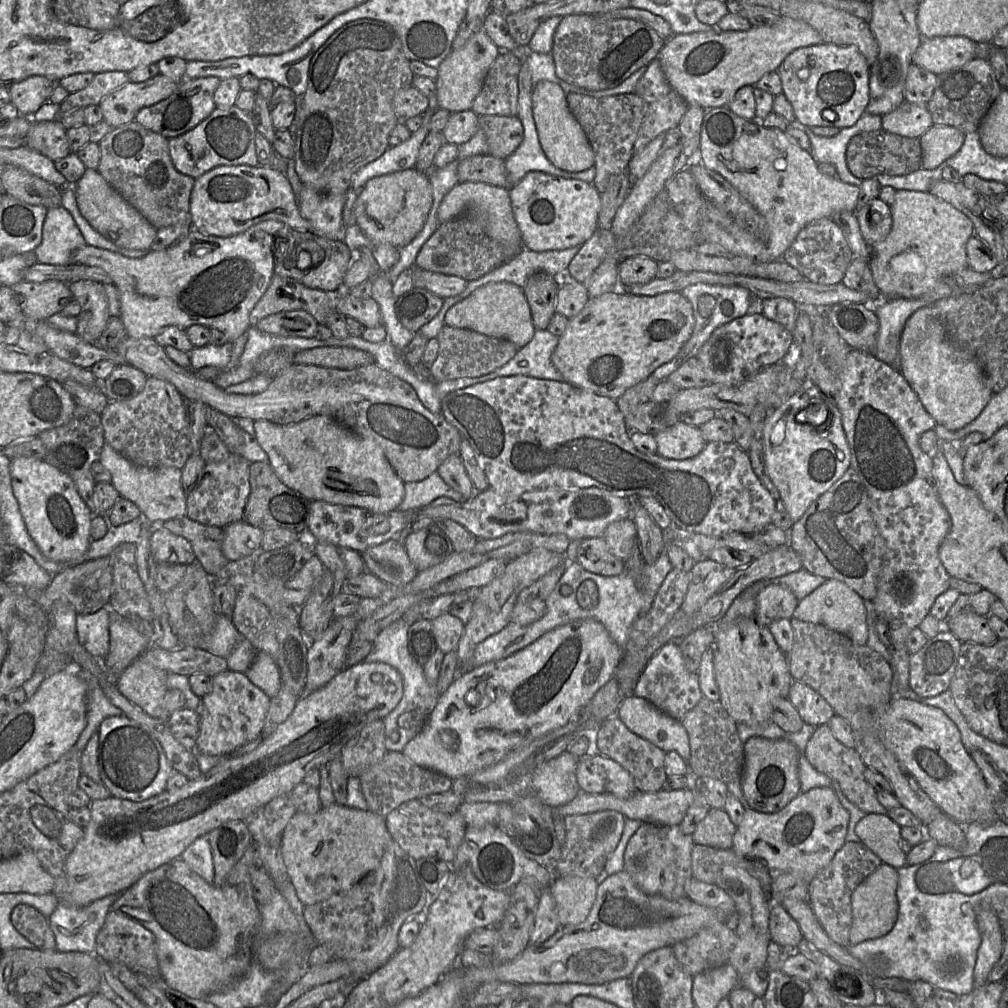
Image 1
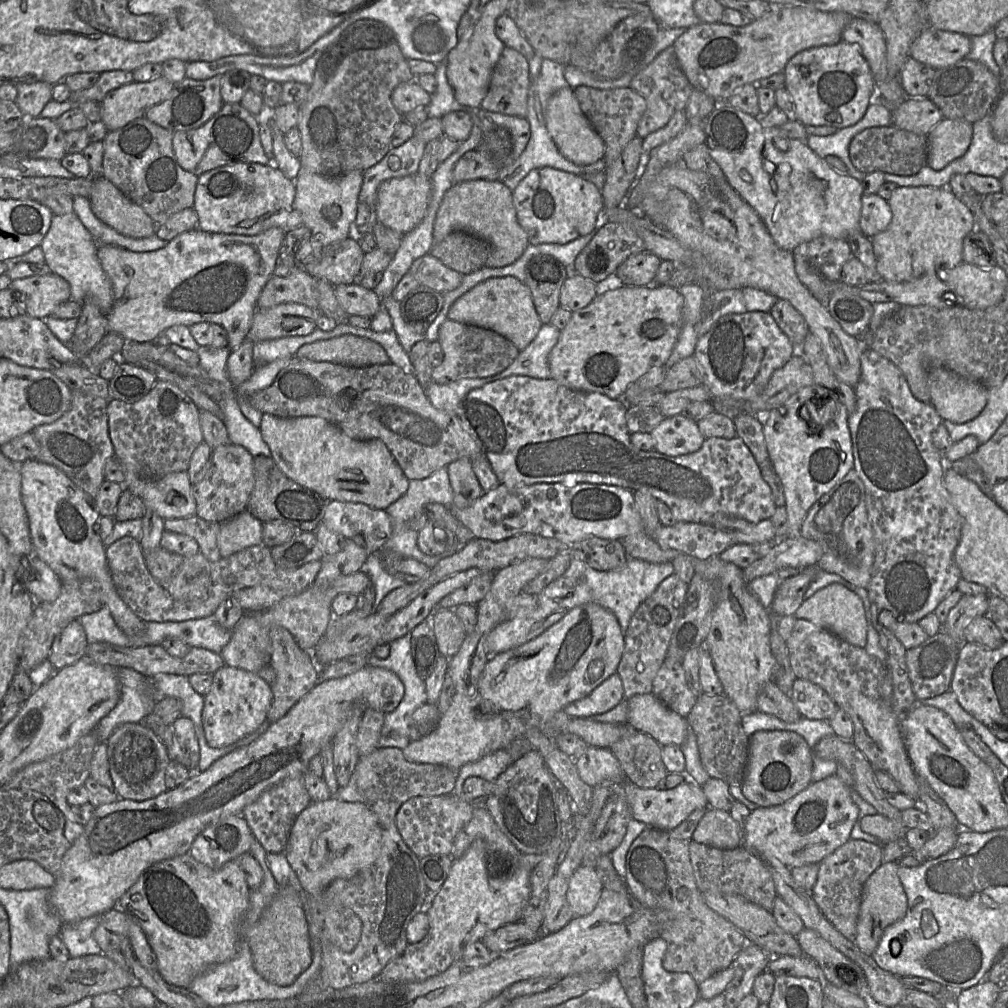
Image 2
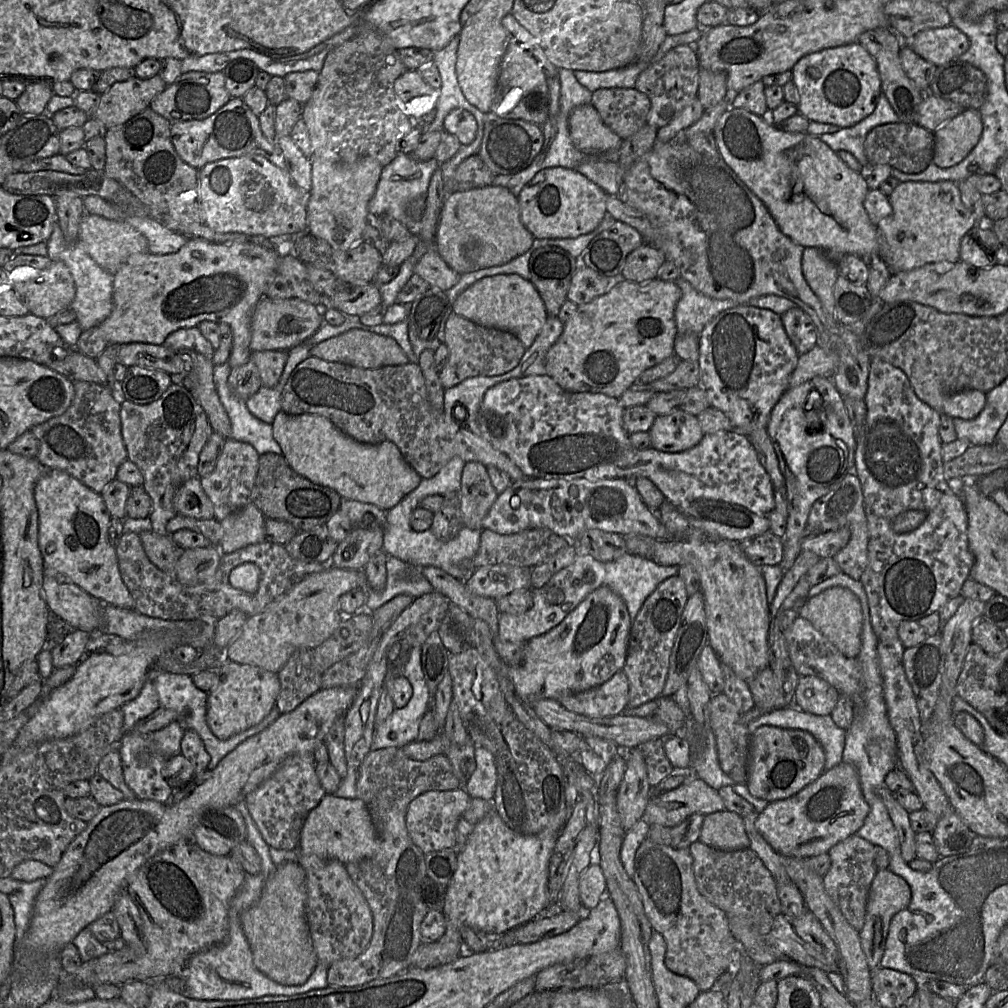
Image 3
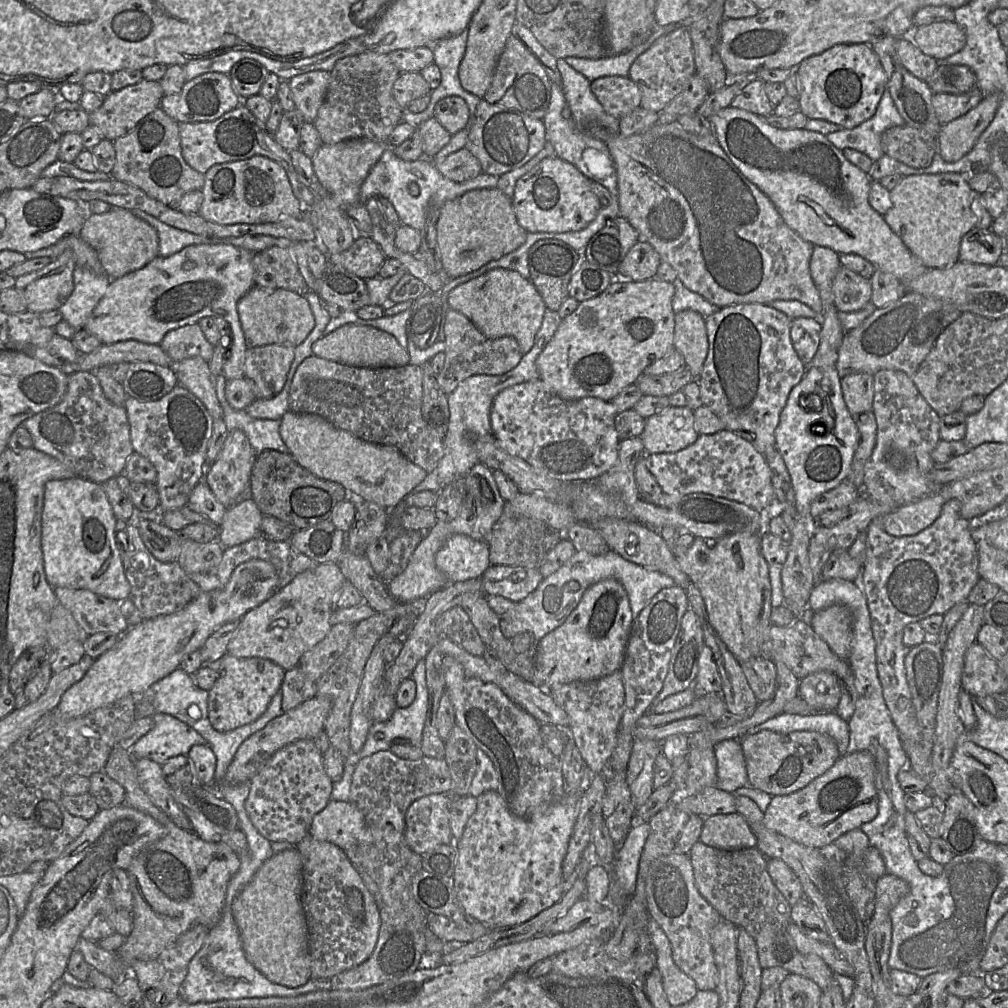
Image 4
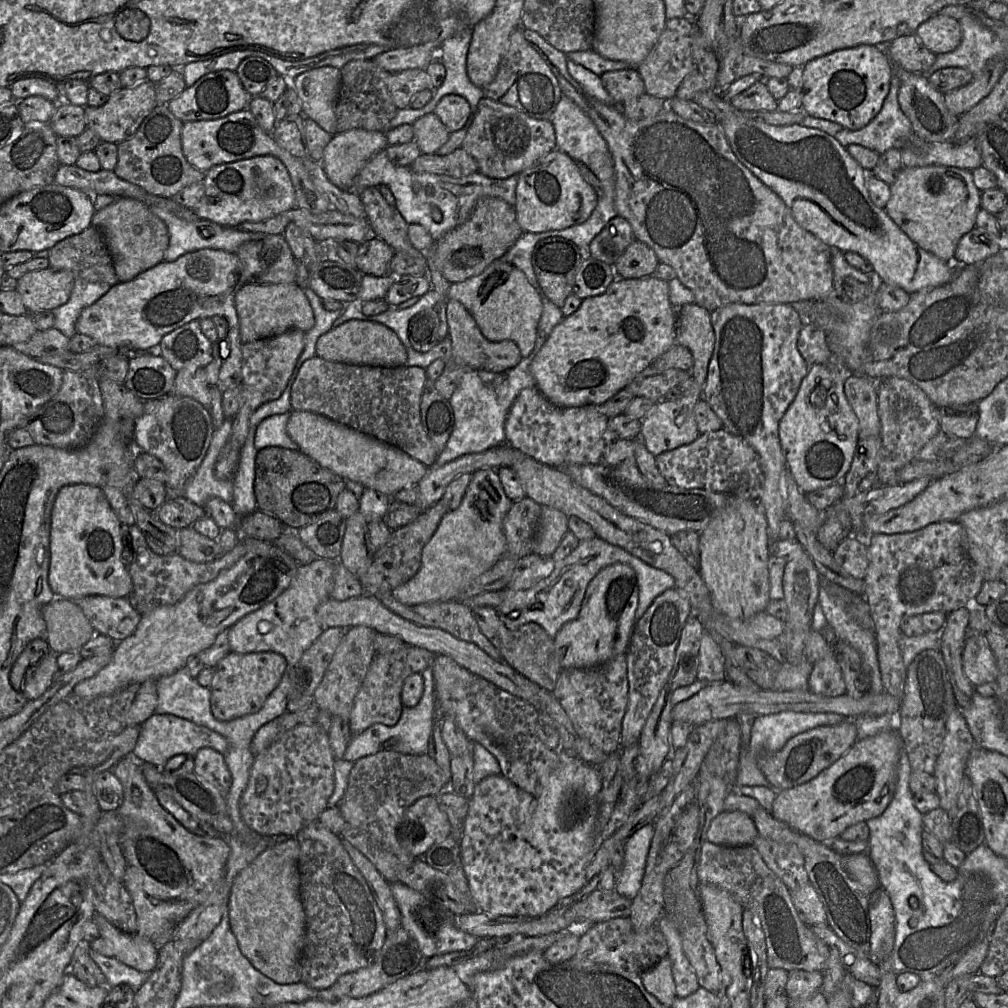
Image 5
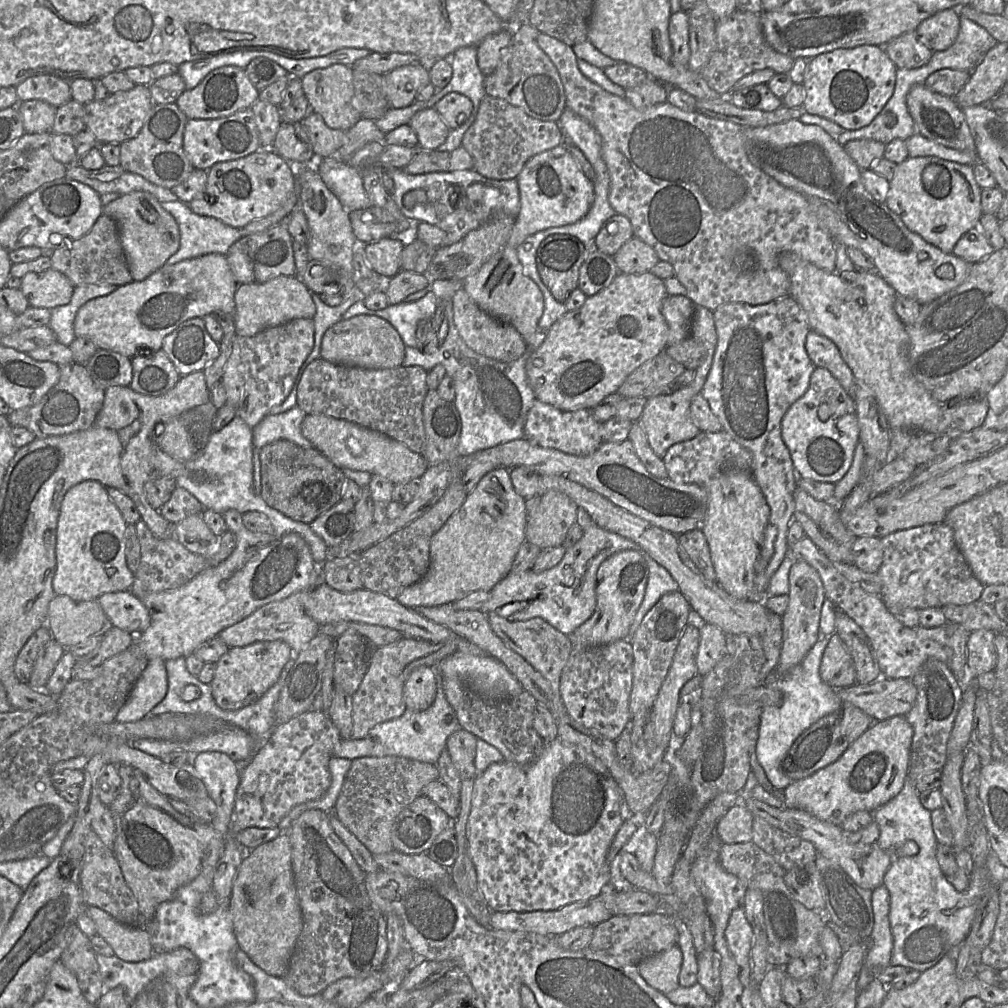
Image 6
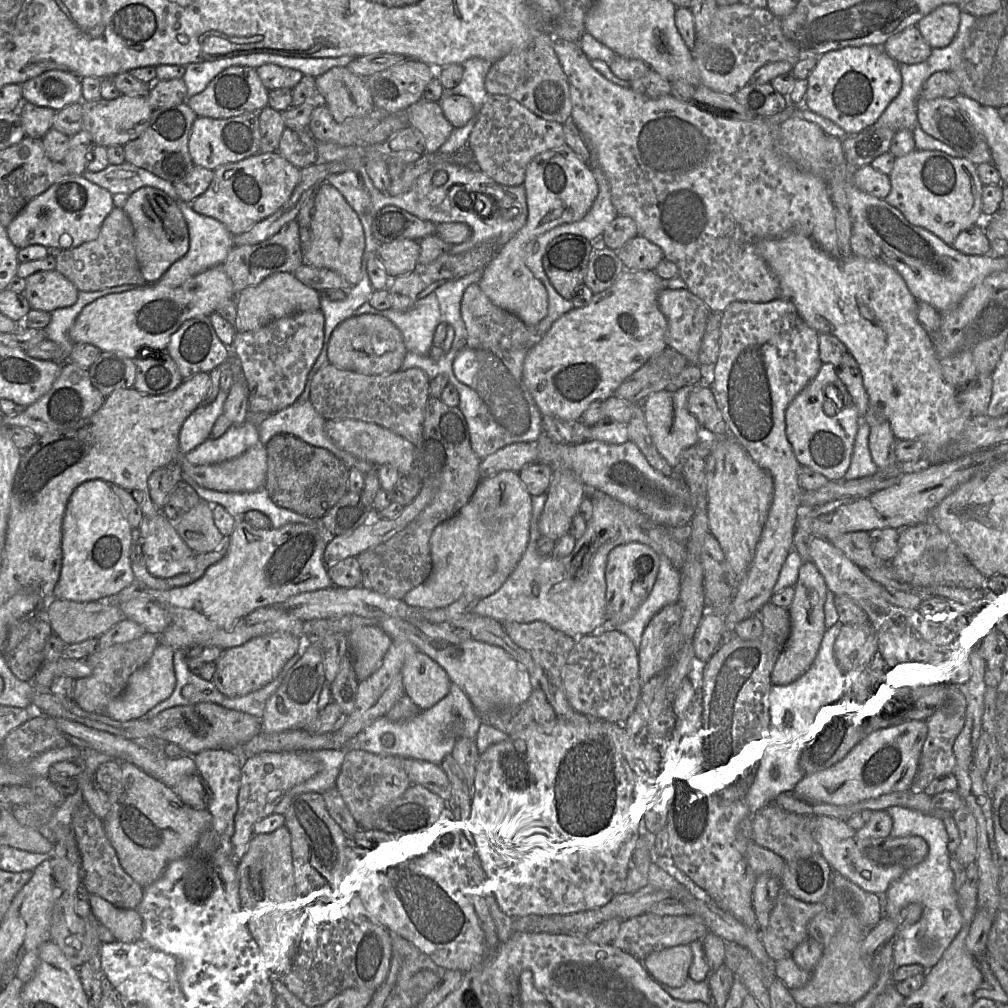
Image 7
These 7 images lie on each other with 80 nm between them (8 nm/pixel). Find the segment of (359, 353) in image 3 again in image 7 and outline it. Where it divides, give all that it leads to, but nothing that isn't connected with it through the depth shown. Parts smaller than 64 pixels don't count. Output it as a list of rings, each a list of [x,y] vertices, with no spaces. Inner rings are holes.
[[[367,313],[341,322],[331,333],[327,349],[329,363],[338,369],[365,375],[385,375],[400,370],[406,353],[399,329],[384,316]]]

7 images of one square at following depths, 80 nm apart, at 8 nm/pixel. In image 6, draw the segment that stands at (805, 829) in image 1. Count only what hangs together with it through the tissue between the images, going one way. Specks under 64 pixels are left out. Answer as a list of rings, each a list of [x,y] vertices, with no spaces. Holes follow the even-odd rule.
[[[904,716],[875,722],[857,738],[833,763],[819,769],[812,775],[793,781],[783,790],[783,807],[804,810],[807,813],[836,825],[857,811],[873,812],[887,803],[901,791],[908,776],[913,727]]]

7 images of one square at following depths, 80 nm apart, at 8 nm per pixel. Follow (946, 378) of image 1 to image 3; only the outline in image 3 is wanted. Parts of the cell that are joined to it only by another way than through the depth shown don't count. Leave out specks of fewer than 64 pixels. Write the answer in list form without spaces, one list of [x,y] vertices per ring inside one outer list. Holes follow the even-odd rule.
[[[968,389],[948,395],[943,402],[943,414],[951,418],[976,418],[986,403],[986,393]]]

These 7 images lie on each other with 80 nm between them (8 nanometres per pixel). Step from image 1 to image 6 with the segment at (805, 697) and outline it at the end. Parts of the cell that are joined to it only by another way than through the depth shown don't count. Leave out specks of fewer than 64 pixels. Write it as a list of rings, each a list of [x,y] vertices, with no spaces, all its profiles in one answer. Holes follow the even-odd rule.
[[[836,633],[824,650],[819,671],[821,679],[837,690],[856,684],[853,659]]]

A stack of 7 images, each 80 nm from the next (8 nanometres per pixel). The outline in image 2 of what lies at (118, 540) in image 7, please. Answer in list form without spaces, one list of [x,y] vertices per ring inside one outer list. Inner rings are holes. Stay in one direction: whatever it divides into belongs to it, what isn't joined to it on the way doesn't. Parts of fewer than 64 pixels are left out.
[[[36,459],[20,464],[21,499],[27,513],[34,553],[55,572],[61,581],[91,579],[98,585],[104,606],[108,607],[116,625],[127,635],[141,632],[141,621],[121,599],[109,571],[106,547],[95,531],[100,517],[92,497],[76,486],[57,467]]]

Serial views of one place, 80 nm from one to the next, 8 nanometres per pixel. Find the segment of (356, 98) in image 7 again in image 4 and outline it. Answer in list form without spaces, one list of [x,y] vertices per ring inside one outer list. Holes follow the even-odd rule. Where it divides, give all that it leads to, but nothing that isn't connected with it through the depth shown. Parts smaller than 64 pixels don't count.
[[[315,70],[288,80],[296,108],[306,122],[313,123],[323,104],[330,83],[330,72]]]

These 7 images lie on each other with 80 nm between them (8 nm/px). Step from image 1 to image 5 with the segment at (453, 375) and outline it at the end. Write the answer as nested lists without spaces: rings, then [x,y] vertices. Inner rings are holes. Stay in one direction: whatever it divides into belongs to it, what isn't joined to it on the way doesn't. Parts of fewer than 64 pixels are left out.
[[[457,300],[447,302],[446,317],[448,324],[448,337],[451,339],[451,356],[445,362],[442,374],[435,382],[437,391],[449,400],[459,385],[462,376],[471,370],[485,370],[502,372],[516,366],[522,356],[517,344],[505,339],[501,341],[488,340],[480,331],[475,319],[470,312]]]

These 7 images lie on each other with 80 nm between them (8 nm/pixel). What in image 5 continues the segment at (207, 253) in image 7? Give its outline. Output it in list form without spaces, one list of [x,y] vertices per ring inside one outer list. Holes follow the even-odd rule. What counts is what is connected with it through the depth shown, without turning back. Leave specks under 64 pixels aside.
[[[150,208],[152,212],[163,220],[169,231],[169,246],[164,254],[165,262],[173,262],[180,256],[204,248],[223,250],[235,253],[237,249],[247,241],[261,238],[265,233],[250,233],[239,229],[222,226],[210,220],[184,220],[163,208]]]

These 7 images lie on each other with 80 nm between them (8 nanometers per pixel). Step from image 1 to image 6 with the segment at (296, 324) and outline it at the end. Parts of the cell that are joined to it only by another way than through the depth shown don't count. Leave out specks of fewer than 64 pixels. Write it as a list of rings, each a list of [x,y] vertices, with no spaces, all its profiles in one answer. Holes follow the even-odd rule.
[[[279,276],[265,283],[238,285],[234,296],[236,335],[250,337],[266,328],[281,325],[293,319],[313,319],[316,306],[311,293],[297,276]]]

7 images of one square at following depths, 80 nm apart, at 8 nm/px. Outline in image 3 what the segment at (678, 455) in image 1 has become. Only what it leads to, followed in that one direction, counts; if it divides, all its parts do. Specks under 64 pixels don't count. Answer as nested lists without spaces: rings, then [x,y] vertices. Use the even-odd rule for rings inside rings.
[[[679,408],[657,415],[648,433],[651,448],[667,453],[688,450],[697,445],[704,435],[697,417]]]

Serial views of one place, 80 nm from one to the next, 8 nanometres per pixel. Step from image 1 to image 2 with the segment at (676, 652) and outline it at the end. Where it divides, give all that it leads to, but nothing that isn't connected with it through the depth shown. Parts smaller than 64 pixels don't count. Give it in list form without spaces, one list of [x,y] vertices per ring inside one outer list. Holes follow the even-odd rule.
[[[667,656],[653,680],[652,694],[683,718],[698,698],[686,682],[682,663],[670,661]]]

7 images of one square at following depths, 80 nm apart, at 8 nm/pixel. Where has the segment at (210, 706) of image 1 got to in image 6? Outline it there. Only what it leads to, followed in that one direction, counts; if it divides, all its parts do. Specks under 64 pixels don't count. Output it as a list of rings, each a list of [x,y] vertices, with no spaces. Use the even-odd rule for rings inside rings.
[[[280,640],[259,641],[244,647],[229,648],[216,662],[214,678],[210,684],[215,703],[228,711],[253,704],[278,681],[282,669],[291,658],[290,646]]]

